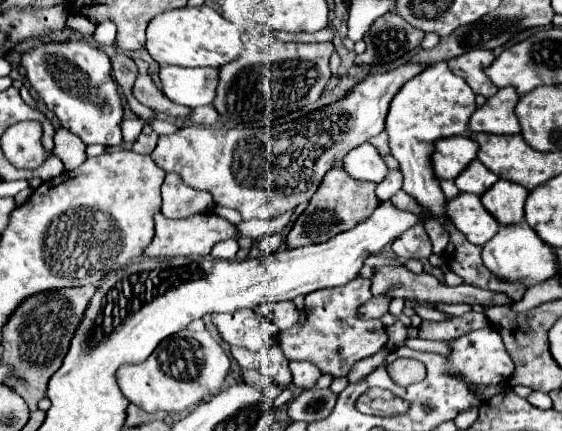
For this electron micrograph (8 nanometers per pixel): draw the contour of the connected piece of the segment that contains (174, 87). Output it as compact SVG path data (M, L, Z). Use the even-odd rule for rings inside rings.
M161 67L159 71L163 93L179 105L191 109L211 105L219 83L219 69L211 67Z

